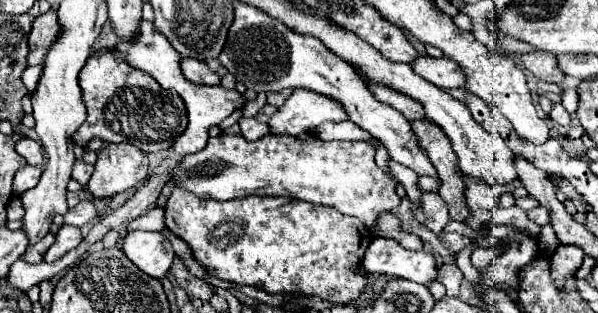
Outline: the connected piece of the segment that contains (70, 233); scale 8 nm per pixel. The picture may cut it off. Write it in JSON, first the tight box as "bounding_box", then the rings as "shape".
{"bounding_box":[43,226,81,262],"shape":[[[61,226],[53,246],[45,252],[43,260],[45,262],[53,262],[53,260],[61,258],[65,252],[69,252],[71,248],[75,248],[79,242],[81,242],[81,230],[79,228],[75,228],[75,226]]]}

